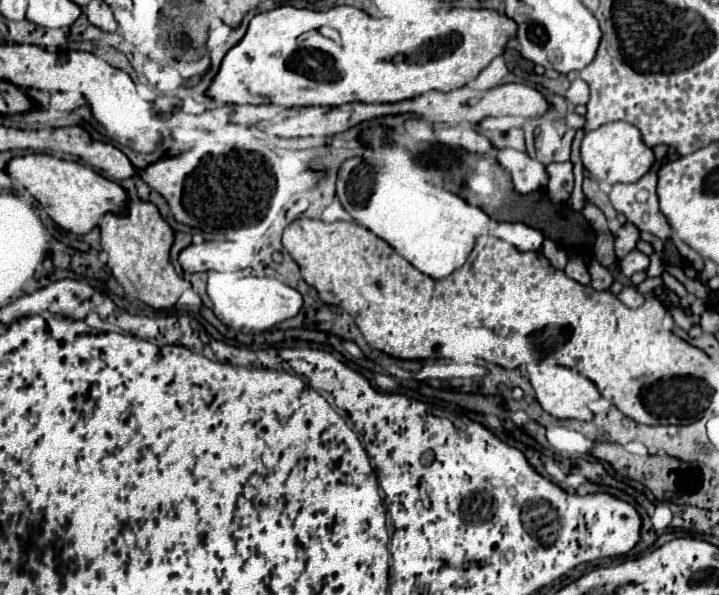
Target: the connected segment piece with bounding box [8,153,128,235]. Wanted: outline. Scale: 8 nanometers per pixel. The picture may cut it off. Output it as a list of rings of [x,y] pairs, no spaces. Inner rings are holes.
[[[28,153],[14,157],[8,163],[8,175],[18,179],[30,191],[30,195],[44,207],[58,227],[76,235],[86,235],[92,231],[98,219],[106,213],[128,213],[128,193],[118,183],[76,161],[56,159],[44,153]]]

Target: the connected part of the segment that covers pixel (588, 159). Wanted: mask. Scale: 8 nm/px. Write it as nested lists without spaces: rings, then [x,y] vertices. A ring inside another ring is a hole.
[[[614,121],[606,123],[594,131],[588,131],[580,145],[580,157],[584,163],[584,169],[594,179],[604,179],[608,183],[634,183],[638,181],[654,163],[654,153],[642,143],[640,131],[626,123],[626,121]]]

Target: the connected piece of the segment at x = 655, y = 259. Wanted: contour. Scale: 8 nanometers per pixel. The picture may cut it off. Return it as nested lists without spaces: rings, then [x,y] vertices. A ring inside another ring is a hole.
[[[652,253],[650,255],[650,267],[646,271],[650,277],[660,277],[664,273],[664,263],[662,263],[662,257],[658,253]]]

